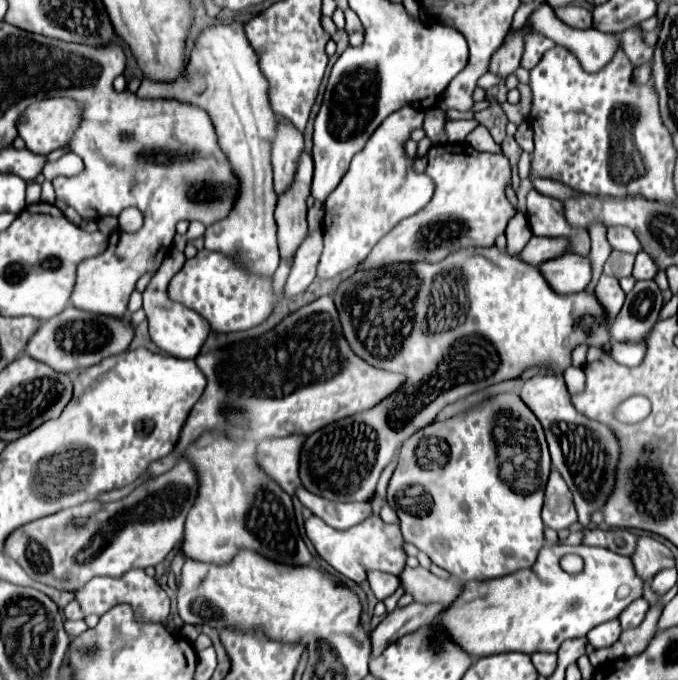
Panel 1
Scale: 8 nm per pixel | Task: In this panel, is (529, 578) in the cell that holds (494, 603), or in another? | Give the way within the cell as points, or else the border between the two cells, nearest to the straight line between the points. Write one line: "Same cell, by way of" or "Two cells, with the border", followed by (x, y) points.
Same cell, by way of (521, 599)

